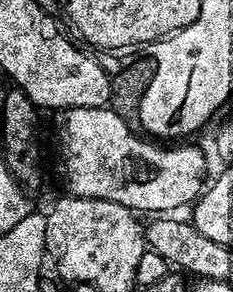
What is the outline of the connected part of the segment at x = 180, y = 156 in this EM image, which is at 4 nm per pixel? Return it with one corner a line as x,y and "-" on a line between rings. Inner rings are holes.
108,106
66,108
60,116
61,121
57,124
57,140
61,143
61,164
65,167
65,184
69,187
66,188
68,195
119,202
119,206
131,208
137,214
142,214
141,212
173,214
176,213
176,208
181,208
184,204
192,205
201,195
203,191
201,179
205,176
205,156
199,149
192,148
189,142
166,146
144,135
143,137
136,136
129,129
130,121

